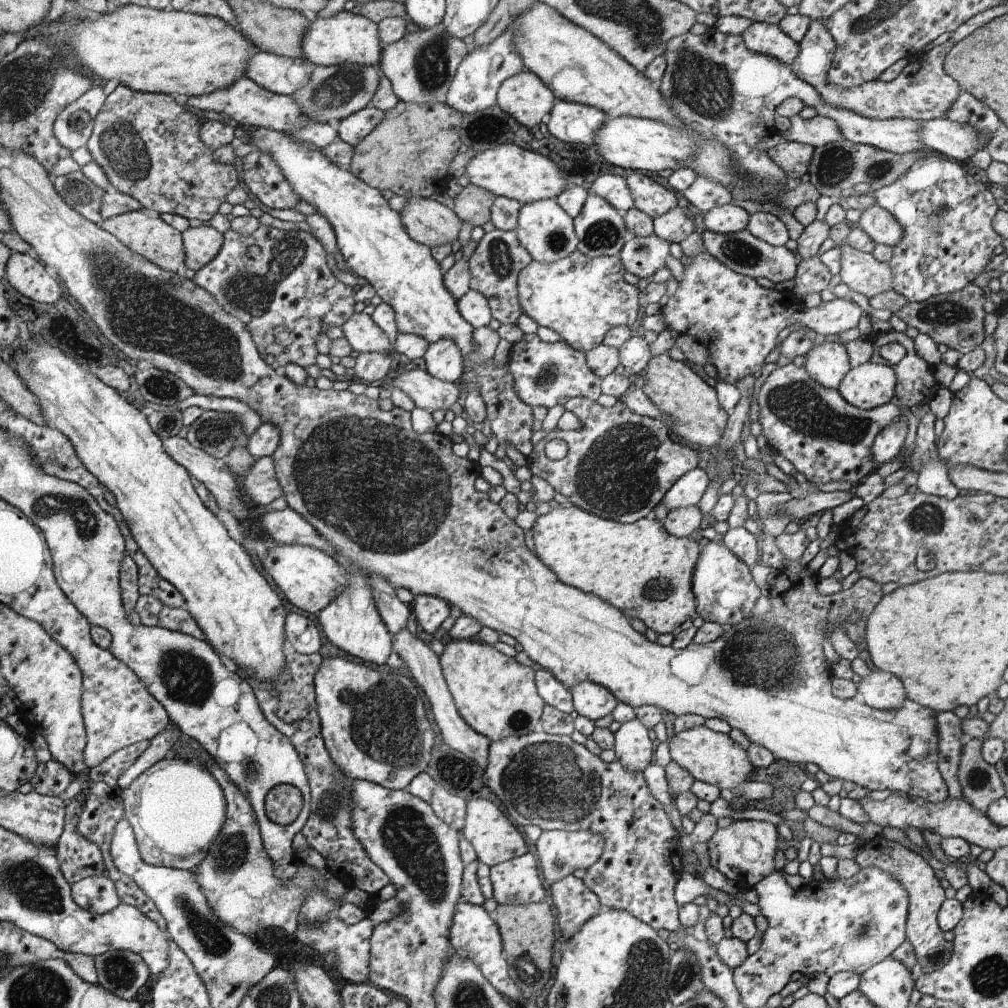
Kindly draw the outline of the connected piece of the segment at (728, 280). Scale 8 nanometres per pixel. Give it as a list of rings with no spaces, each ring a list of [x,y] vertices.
[[[706,250],[690,258],[690,264],[683,268],[683,280],[679,282],[676,293],[669,298],[661,312],[664,314],[666,328],[675,330],[680,335],[688,334],[697,340],[708,338],[703,341],[703,344],[708,349],[710,362],[717,368],[717,380],[720,383],[735,386],[740,378],[758,372],[766,354],[770,350],[775,350],[776,336],[781,334],[780,330],[782,328],[788,331],[798,324],[798,326],[806,327],[820,335],[838,334],[844,332],[844,330],[856,328],[858,319],[862,316],[863,311],[856,303],[838,297],[830,301],[822,301],[818,306],[811,309],[803,305],[803,300],[801,302],[798,302],[796,298],[786,300],[784,291],[766,290],[766,288],[758,286],[752,277],[741,275],[728,268],[727,265],[724,265]]]

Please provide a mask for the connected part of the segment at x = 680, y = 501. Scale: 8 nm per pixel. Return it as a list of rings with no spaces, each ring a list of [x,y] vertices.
[[[704,466],[693,468],[674,482],[664,495],[662,502],[668,505],[669,510],[676,507],[697,505],[710,481],[706,471],[704,471]]]

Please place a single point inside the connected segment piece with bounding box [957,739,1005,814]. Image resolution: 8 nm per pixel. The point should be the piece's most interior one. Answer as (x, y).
(981, 783)

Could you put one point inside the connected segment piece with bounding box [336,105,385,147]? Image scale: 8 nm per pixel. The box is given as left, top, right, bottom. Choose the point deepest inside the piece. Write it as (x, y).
(352, 129)

